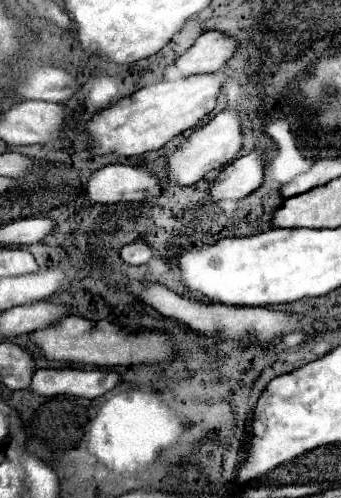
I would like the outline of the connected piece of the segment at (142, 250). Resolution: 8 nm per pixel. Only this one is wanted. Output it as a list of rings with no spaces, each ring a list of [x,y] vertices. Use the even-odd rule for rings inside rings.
[[[137,240],[137,242],[121,248],[121,258],[131,266],[141,266],[151,258],[151,248],[145,242]]]

